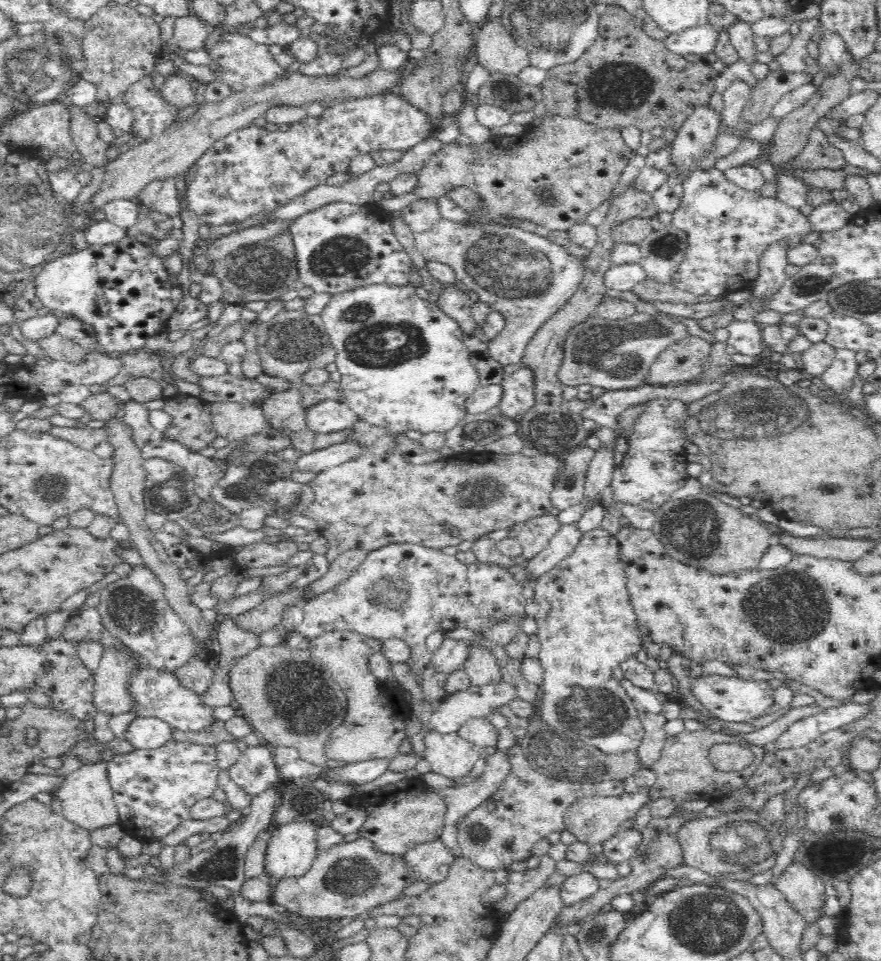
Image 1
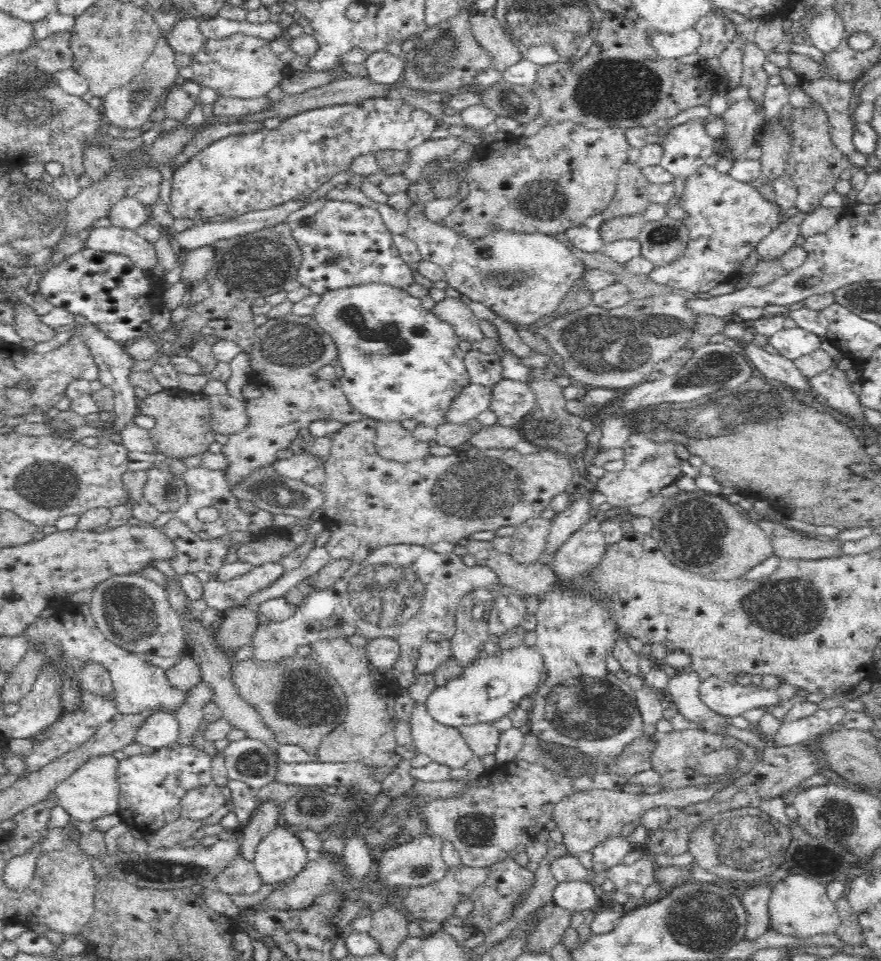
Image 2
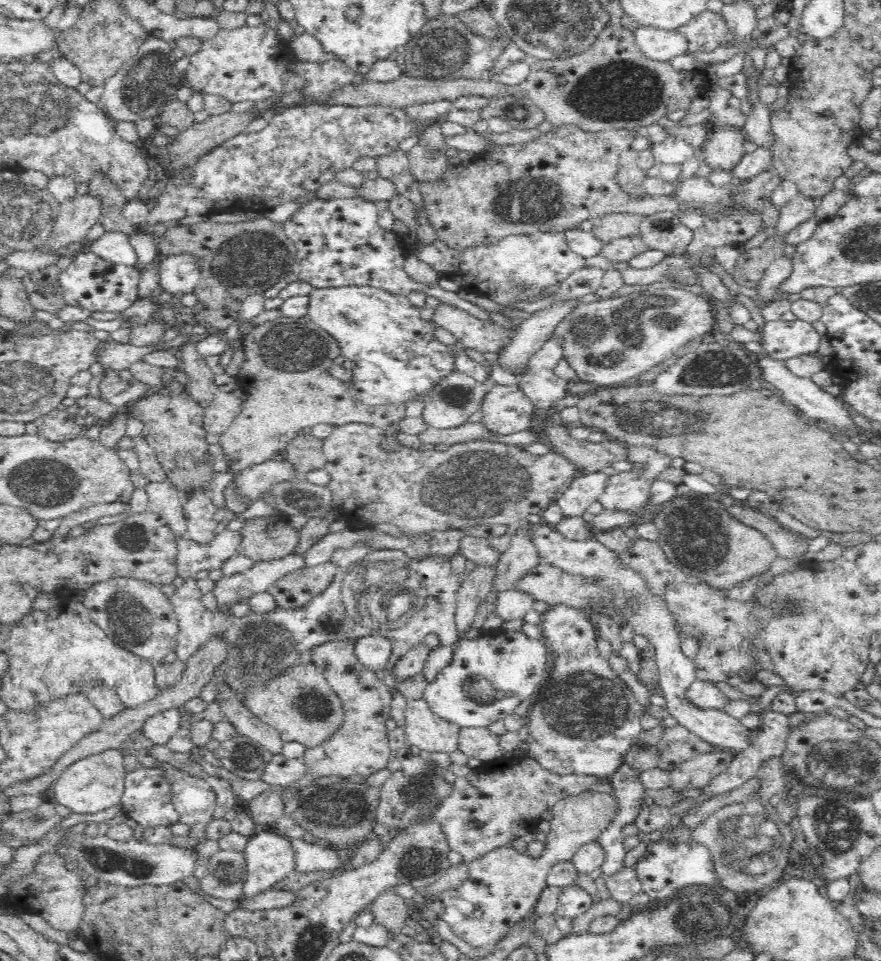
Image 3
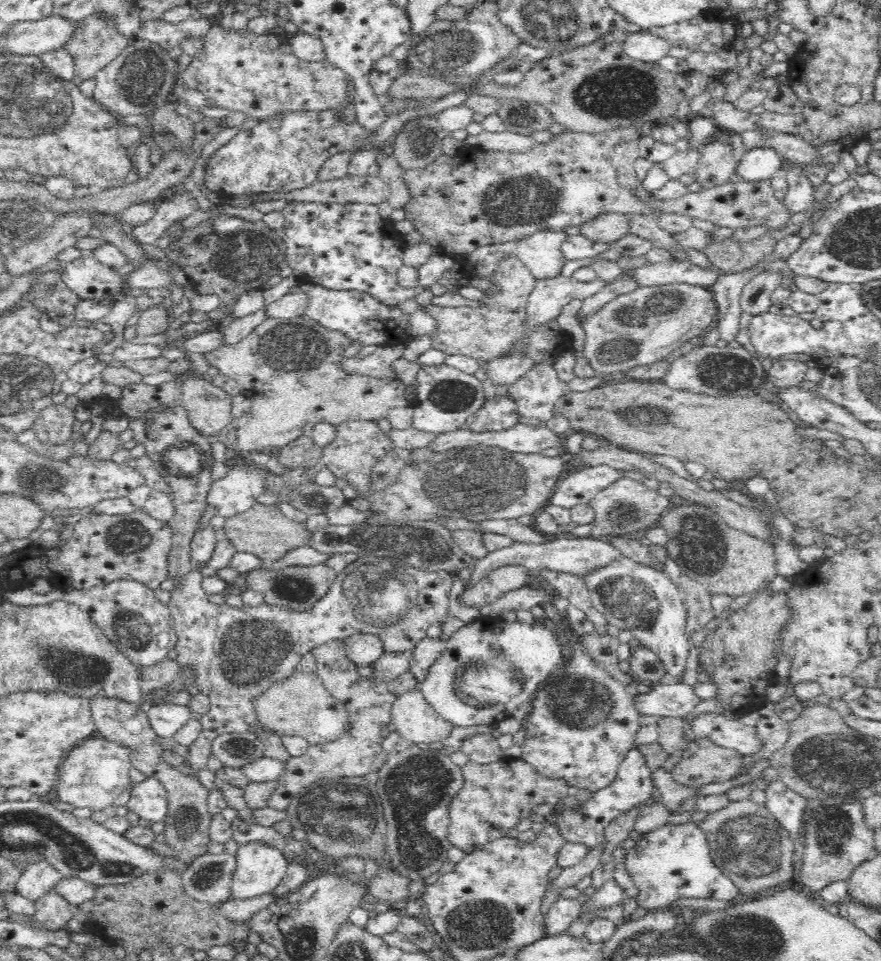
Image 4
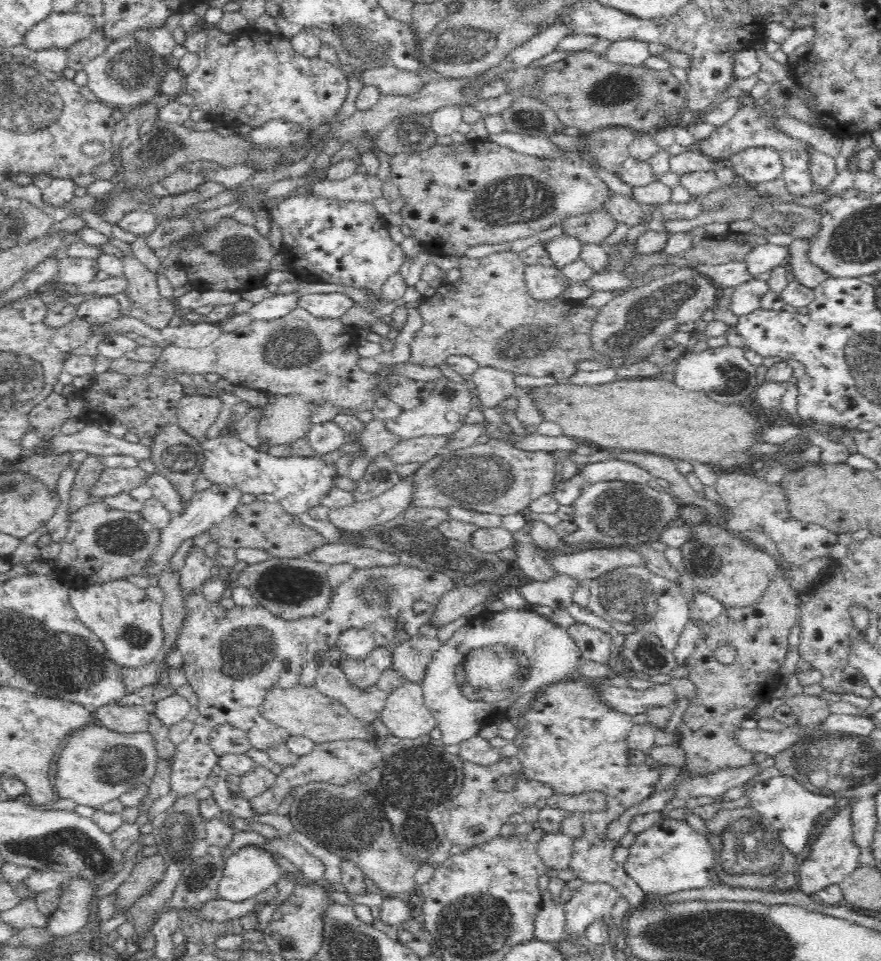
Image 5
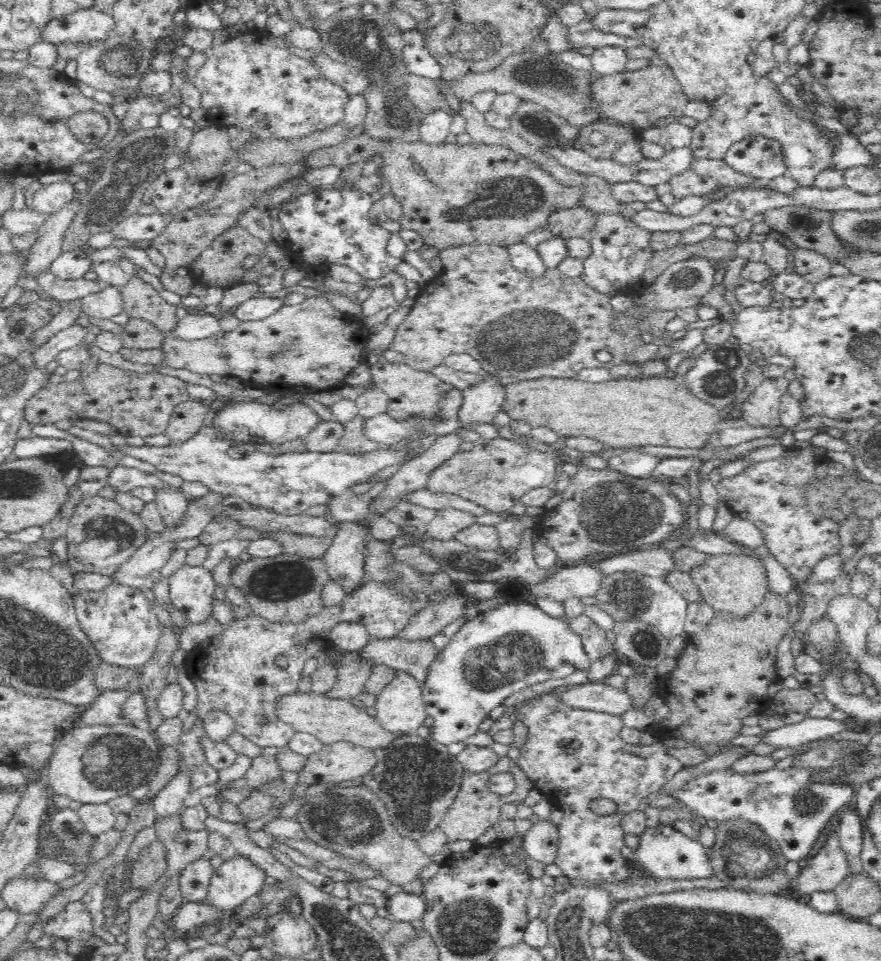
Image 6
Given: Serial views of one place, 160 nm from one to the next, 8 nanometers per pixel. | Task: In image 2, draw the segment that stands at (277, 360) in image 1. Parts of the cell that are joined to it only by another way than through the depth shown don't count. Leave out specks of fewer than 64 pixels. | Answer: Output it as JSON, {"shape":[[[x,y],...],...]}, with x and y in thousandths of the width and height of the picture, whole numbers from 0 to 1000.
{"shape":[[[327,326],[317,332],[304,332],[288,344],[285,357],[285,384],[280,387],[280,399],[289,400],[293,406],[297,406],[297,412],[280,416],[279,445],[259,453],[259,460],[251,469],[260,482],[255,491],[262,510],[288,491],[308,485],[314,479],[313,471],[330,465],[339,454],[339,447],[351,445],[358,438],[397,442],[418,435],[394,418],[385,394],[361,392],[361,384],[384,373],[385,366],[378,352],[363,343],[354,330],[338,331]]]}

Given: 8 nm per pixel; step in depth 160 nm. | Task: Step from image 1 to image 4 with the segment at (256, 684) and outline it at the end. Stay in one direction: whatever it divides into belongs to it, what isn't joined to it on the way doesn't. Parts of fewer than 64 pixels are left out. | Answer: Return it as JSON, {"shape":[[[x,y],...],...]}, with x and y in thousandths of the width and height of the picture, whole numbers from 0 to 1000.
{"shape":[[[339,696],[328,706],[308,711],[304,717],[297,724],[293,724],[288,737],[297,753],[319,766],[342,766],[358,775],[379,772],[396,759],[397,748],[392,734],[369,718],[358,699],[347,700]]]}

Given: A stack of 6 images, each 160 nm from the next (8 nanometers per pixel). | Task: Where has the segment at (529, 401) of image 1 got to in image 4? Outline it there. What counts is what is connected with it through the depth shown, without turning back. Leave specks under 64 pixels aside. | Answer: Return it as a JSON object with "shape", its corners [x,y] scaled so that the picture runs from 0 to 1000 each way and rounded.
{"shape":[[[579,412],[552,415],[547,426],[539,432],[539,439],[532,439],[530,447],[539,452],[577,447],[588,441],[590,432]]]}

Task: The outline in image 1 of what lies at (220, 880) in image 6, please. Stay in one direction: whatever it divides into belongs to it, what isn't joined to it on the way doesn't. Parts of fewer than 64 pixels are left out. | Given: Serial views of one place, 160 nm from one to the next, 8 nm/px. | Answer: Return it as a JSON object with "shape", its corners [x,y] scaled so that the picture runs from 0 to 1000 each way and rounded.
{"shape":[[[334,854],[309,863],[299,893],[300,909],[310,918],[347,909],[360,888],[359,863],[363,856]]]}

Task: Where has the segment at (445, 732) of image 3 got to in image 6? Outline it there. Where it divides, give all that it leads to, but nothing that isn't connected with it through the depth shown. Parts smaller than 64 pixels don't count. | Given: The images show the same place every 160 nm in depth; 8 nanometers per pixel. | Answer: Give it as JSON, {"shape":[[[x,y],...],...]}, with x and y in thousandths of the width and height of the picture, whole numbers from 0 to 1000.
{"shape":[[[451,698],[447,706],[427,723],[427,749],[443,762],[471,764],[481,752],[484,741],[480,713],[470,702]]]}

